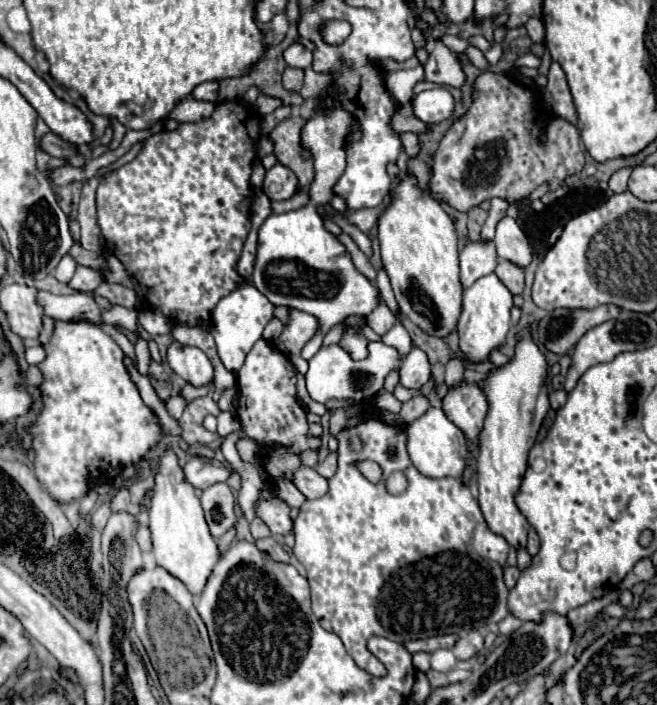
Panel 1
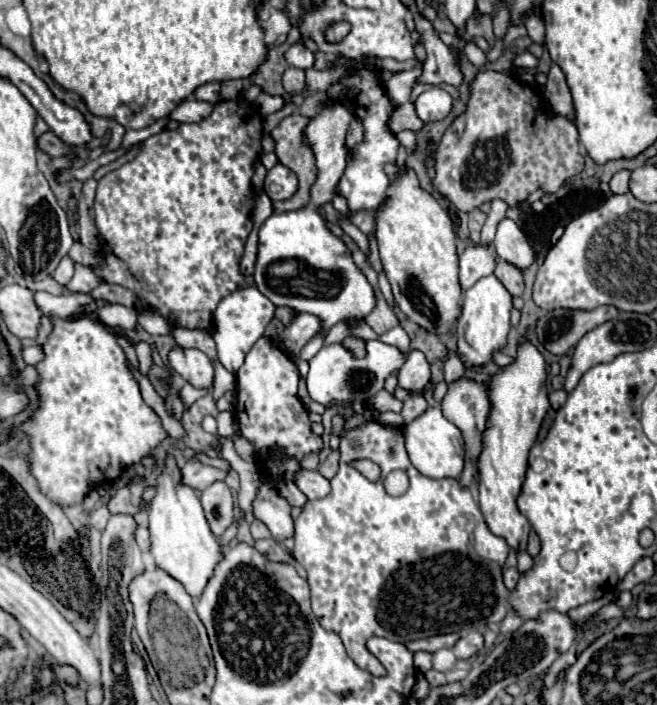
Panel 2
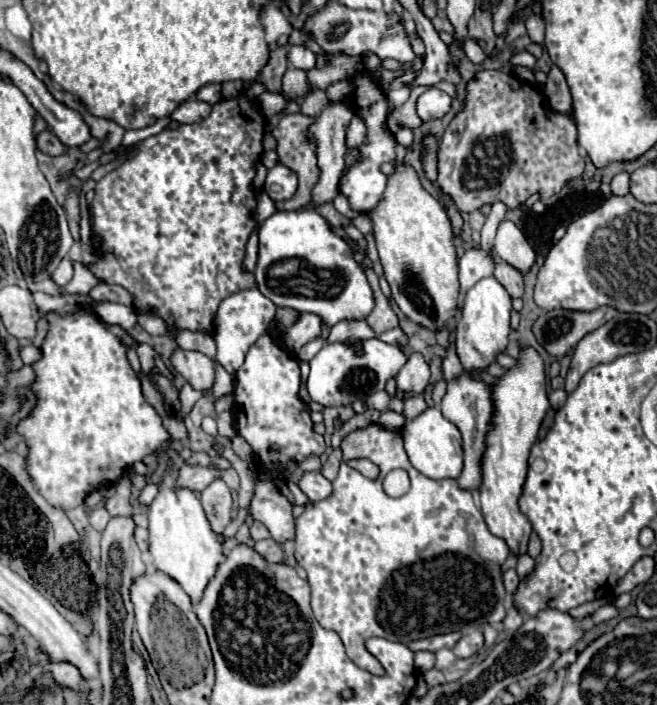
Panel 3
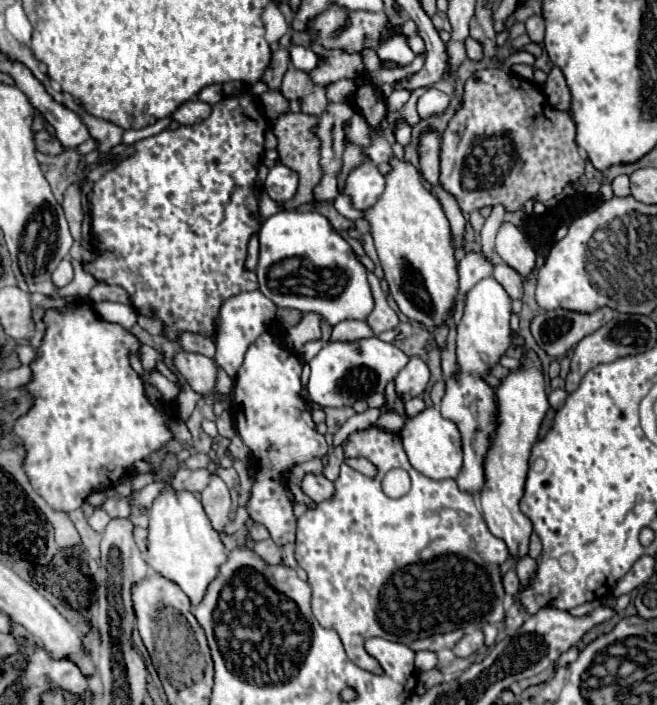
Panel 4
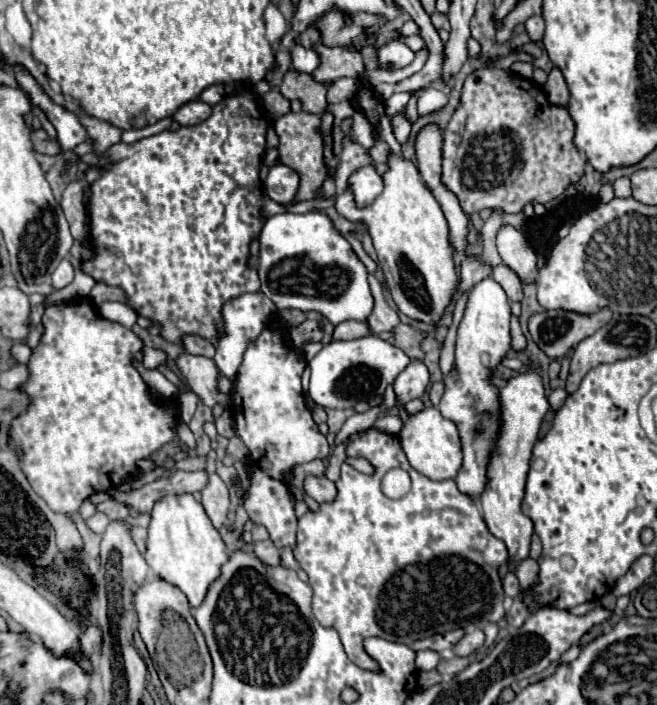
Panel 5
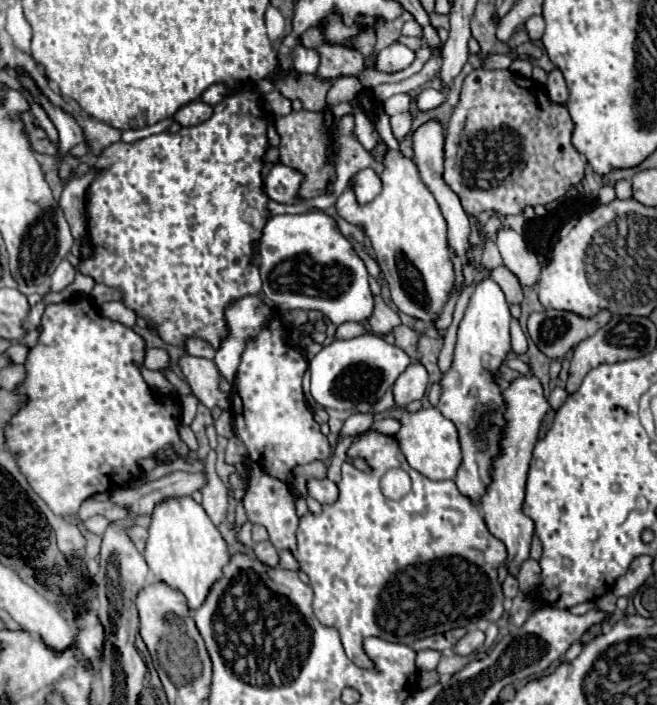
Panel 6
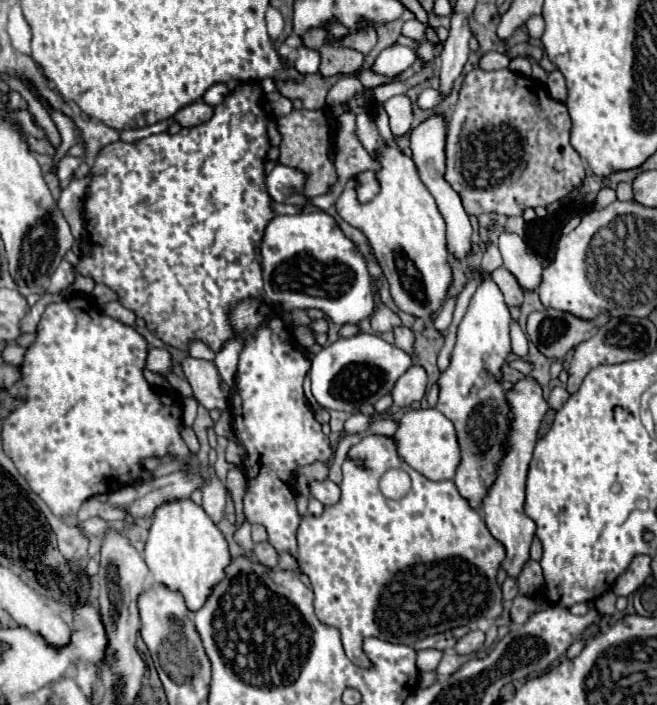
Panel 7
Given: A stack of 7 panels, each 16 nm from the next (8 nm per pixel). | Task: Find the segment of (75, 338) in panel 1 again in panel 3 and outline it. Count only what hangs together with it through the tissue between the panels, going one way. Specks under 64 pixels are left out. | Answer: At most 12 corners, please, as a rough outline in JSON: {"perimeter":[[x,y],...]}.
{"perimeter":[[48,314],[16,430],[58,508],[170,438],[120,326]]}

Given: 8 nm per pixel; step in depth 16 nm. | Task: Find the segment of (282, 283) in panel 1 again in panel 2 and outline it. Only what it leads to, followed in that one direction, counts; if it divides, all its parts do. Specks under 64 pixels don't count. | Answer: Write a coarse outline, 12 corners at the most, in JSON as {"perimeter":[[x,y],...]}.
{"perimeter":[[314,204],[258,230],[254,286],[324,332],[376,292]]}

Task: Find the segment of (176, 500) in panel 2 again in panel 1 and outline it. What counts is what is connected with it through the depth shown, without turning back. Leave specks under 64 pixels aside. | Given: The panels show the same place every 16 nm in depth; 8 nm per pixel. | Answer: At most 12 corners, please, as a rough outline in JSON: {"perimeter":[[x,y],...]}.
{"perimeter":[[172,448],[148,508],[156,564],[200,594],[220,560]]}

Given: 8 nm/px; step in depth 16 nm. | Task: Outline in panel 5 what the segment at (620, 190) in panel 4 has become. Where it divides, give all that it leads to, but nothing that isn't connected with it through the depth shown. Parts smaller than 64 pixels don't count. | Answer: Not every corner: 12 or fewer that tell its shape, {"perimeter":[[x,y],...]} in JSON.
{"perimeter":[[626,176],[616,178],[612,188],[618,198],[628,198],[630,180]]}

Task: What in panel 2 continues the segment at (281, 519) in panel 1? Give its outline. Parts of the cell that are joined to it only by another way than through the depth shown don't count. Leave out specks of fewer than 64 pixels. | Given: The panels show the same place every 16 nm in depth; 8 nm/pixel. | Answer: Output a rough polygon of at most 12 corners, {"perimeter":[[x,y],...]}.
{"perimeter":[[266,480],[254,500],[254,516],[274,538],[294,534],[290,504]]}

